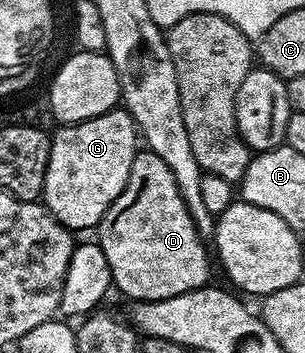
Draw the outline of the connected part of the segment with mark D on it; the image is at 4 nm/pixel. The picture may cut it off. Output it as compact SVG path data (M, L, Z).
M136 152L133 167L129 171L129 183L125 183L125 191L121 191L121 195L117 195L117 199L113 199L105 211L97 226L98 233L97 242L108 259L114 288L119 288L131 301L173 299L173 295L185 295L185 291L200 289L212 280L213 257L208 242L193 223L193 215L185 199L181 199L177 179L173 179L169 167L165 167L163 160L155 153Z

